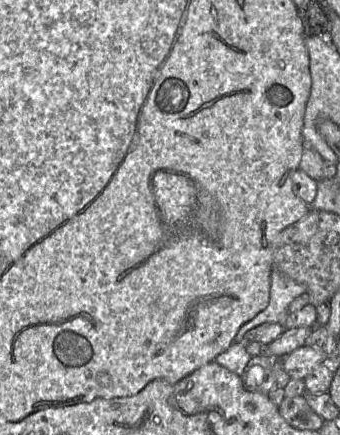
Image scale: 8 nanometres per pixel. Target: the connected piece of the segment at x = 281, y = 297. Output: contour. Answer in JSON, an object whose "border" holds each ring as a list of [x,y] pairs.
{"border":[[[273,268],[271,271],[270,299],[268,306],[253,319],[246,322],[238,331],[237,342],[242,342],[244,335],[264,323],[281,323],[288,313],[290,303],[299,295],[306,293],[306,287]]]}

